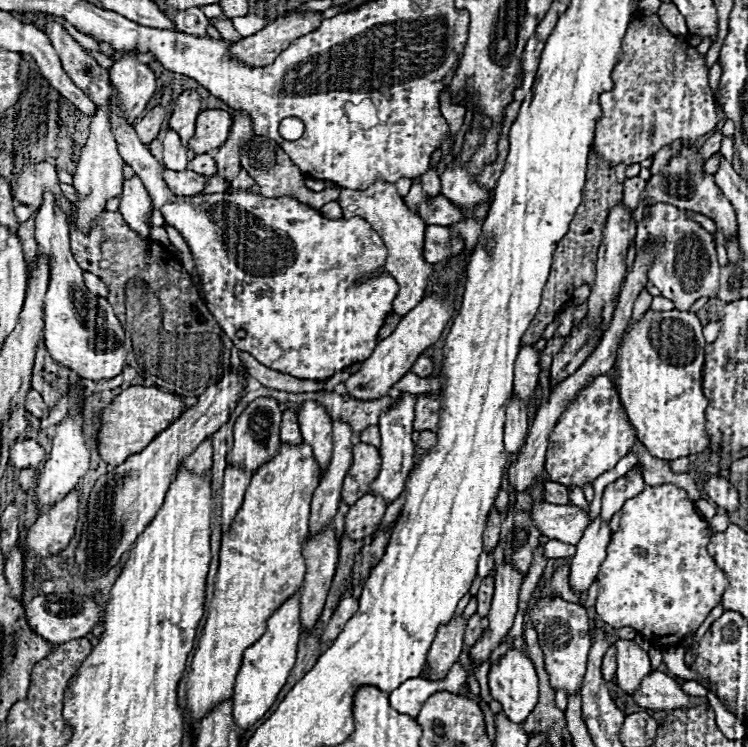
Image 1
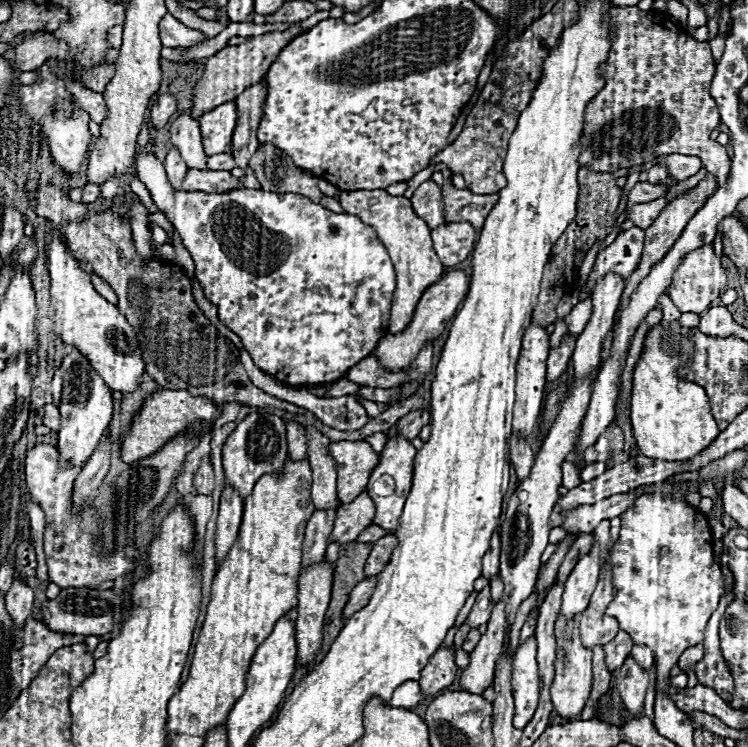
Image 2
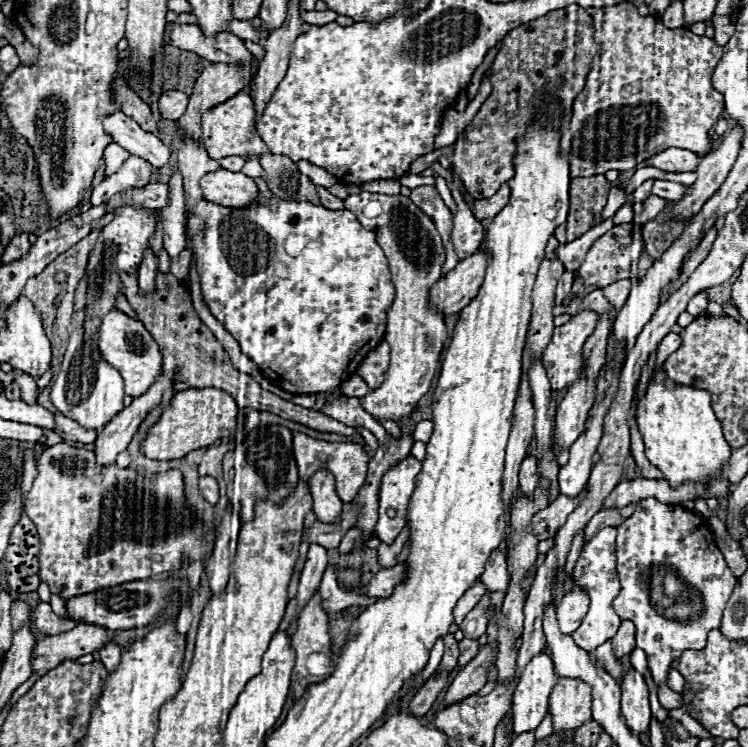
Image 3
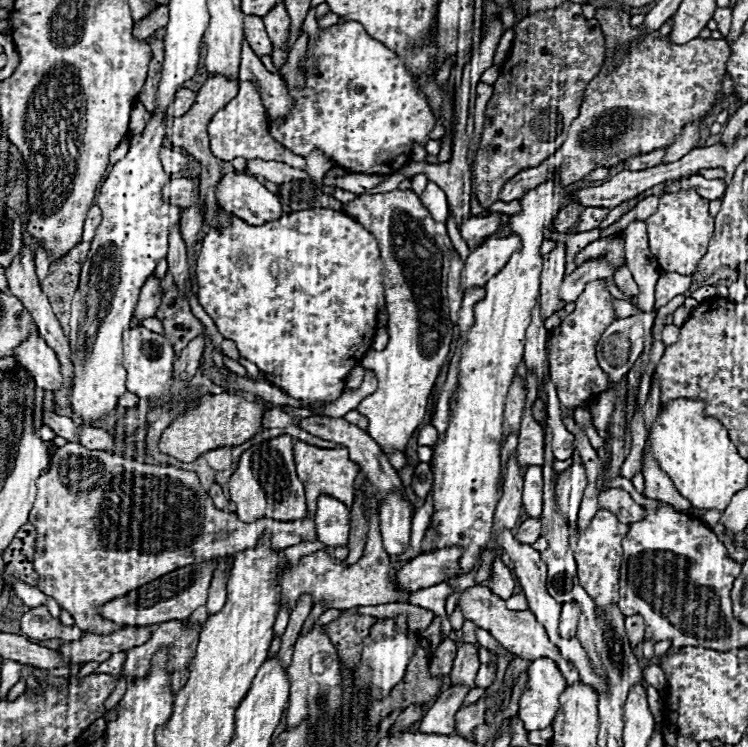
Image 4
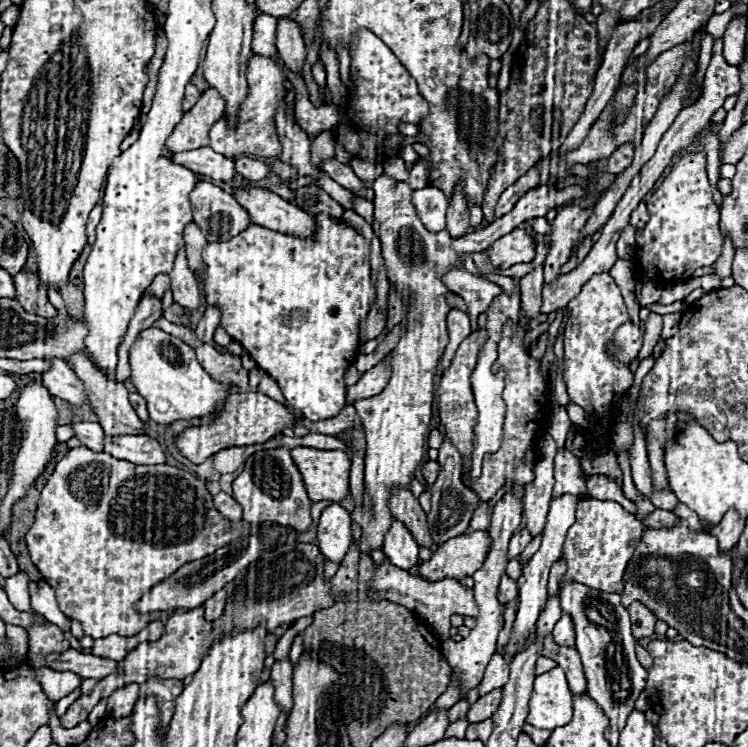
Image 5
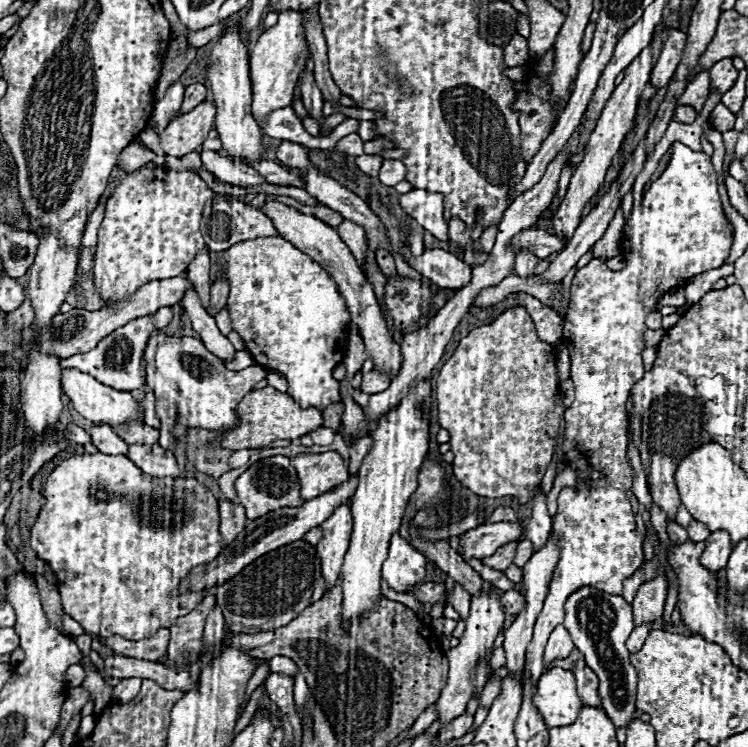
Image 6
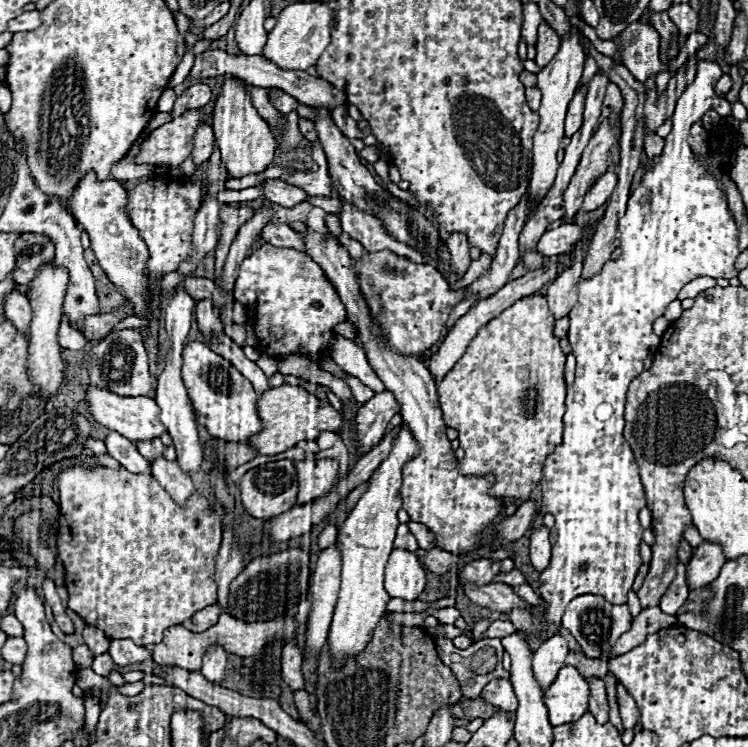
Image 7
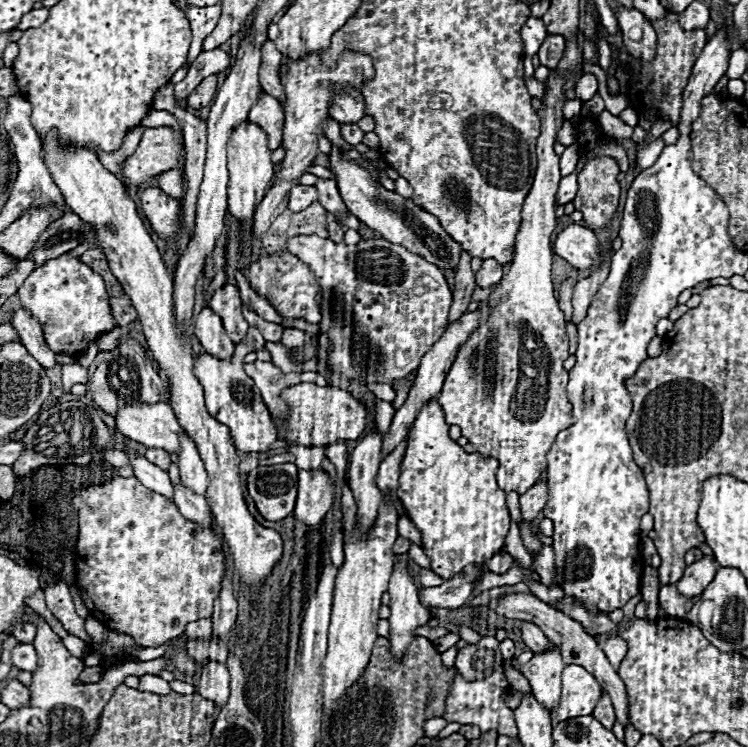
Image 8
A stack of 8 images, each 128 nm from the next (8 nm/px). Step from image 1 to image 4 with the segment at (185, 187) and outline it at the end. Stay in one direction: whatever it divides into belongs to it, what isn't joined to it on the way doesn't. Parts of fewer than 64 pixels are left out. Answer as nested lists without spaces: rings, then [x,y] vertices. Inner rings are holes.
[[[224,174],[214,186],[216,202],[222,210],[248,220],[248,224],[266,224],[282,216],[286,208],[280,204],[280,198],[268,192],[254,176],[250,174]]]

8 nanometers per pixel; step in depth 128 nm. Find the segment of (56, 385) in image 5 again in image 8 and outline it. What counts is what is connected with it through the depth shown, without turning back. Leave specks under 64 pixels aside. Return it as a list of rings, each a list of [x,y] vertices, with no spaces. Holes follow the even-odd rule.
[[[140,400],[118,408],[116,430],[126,438],[144,444],[146,448],[164,448],[166,452],[180,452],[180,424],[172,408],[164,402],[144,404]]]

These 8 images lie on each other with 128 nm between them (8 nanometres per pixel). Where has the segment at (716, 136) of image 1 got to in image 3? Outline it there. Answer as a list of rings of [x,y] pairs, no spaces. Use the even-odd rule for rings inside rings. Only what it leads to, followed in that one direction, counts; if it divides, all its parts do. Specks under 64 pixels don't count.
[[[668,148],[650,158],[650,166],[666,172],[694,172],[700,164],[700,158],[694,152],[682,148]]]

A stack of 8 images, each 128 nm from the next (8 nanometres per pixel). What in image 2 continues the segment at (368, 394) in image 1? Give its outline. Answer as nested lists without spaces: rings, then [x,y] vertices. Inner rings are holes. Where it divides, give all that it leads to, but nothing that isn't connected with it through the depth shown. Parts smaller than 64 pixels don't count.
[[[452,270],[448,272],[444,278],[440,278],[436,284],[432,284],[420,298],[416,310],[414,310],[414,316],[410,320],[410,324],[398,332],[398,334],[386,334],[376,350],[374,350],[374,356],[378,358],[378,362],[382,364],[384,370],[390,370],[390,372],[398,372],[398,370],[406,370],[408,364],[418,356],[418,352],[422,350],[422,346],[430,340],[436,340],[446,324],[454,318],[460,302],[464,300],[464,296],[468,294],[468,288],[470,288],[470,276],[464,272],[464,270]],[[338,380],[336,384],[332,384],[332,388],[330,388],[330,392],[328,392],[328,396],[332,396],[332,398],[336,398],[336,396],[346,396],[346,394],[356,394],[358,392],[358,388],[360,388],[360,384],[356,384],[356,382],[350,382],[350,380]]]

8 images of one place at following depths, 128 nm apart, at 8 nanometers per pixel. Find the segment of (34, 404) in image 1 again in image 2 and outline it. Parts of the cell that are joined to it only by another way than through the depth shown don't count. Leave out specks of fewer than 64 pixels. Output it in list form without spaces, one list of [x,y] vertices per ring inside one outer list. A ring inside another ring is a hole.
[[[46,404],[46,406],[38,408],[38,416],[42,418],[42,422],[44,422],[50,430],[54,430],[54,432],[60,430],[60,414],[58,414],[58,408],[56,408],[54,404]]]

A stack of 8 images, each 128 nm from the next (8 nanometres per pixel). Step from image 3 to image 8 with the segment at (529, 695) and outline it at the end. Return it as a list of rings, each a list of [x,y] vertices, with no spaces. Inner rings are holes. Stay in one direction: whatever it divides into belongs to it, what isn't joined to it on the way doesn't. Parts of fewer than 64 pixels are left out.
[[[568,664],[562,672],[562,696],[552,712],[552,724],[576,716],[588,716],[600,696],[602,688],[594,676],[576,664]]]

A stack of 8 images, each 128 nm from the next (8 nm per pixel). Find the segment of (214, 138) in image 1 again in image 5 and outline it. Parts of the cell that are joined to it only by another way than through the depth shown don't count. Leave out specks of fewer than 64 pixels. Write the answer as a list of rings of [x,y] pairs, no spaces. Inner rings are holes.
[[[254,54],[248,60],[248,94],[240,104],[240,110],[236,114],[236,128],[230,128],[228,118],[220,118],[210,128],[210,148],[216,154],[222,154],[226,158],[234,158],[238,154],[252,154],[258,158],[278,158],[282,152],[280,140],[276,136],[276,126],[272,120],[272,112],[276,112],[276,104],[284,94],[284,82],[286,74],[276,66],[272,58],[262,58]]]

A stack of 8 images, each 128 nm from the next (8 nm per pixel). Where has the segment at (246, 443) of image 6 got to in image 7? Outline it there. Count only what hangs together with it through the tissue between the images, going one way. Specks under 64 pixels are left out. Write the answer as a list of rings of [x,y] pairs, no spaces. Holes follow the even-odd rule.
[[[278,386],[268,388],[258,398],[258,416],[262,422],[262,430],[248,438],[248,446],[260,450],[260,454],[280,454],[288,448],[294,448],[298,442],[316,440],[320,432],[350,432],[350,422],[346,422],[336,408],[326,402],[320,402],[316,396],[304,392],[298,386]]]

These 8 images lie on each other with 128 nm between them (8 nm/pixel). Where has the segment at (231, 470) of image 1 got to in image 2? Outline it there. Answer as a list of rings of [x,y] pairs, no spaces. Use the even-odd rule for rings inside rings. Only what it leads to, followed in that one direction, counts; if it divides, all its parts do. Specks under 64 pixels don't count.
[[[224,486],[222,498],[220,498],[218,530],[216,530],[216,562],[218,564],[222,564],[224,556],[234,544],[240,522],[242,522],[242,498],[236,488]]]

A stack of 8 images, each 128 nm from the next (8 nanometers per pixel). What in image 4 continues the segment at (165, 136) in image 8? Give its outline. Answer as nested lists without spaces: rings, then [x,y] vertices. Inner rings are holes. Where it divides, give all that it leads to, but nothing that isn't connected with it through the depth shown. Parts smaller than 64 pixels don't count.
[[[208,76],[206,82],[202,84],[202,88],[198,90],[196,102],[192,104],[192,108],[190,108],[184,116],[172,118],[170,124],[168,124],[168,132],[166,132],[168,140],[170,140],[174,146],[184,148],[184,150],[186,150],[188,154],[192,154],[196,160],[200,160],[200,168],[202,168],[202,176],[204,176],[204,178],[200,178],[200,192],[204,194],[206,204],[204,204],[204,222],[202,222],[202,230],[200,230],[200,234],[198,234],[198,244],[200,244],[200,240],[204,238],[204,234],[210,230],[208,220],[216,214],[216,206],[214,206],[214,202],[216,202],[216,198],[214,198],[214,184],[216,184],[216,180],[220,180],[220,176],[222,176],[222,174],[220,174],[218,160],[216,160],[216,158],[212,156],[212,152],[210,152],[206,126],[208,126],[210,118],[212,118],[220,108],[224,108],[236,94],[238,94],[238,80],[230,80],[230,78],[224,78],[224,76]]]

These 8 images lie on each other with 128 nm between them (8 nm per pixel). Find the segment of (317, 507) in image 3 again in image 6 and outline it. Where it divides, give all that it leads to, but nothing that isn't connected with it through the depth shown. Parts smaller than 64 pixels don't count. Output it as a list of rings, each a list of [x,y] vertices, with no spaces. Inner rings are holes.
[[[346,504],[338,506],[330,514],[330,518],[320,524],[320,528],[322,528],[322,538],[316,544],[316,550],[322,562],[322,576],[330,590],[332,584],[336,584],[340,576],[340,566],[342,566],[342,560],[344,560],[344,554],[348,550],[350,536],[352,536],[350,506]]]

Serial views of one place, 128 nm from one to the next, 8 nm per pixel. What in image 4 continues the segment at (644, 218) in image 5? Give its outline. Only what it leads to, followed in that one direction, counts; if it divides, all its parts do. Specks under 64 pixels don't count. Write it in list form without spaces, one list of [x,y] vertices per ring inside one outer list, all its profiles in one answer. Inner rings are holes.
[[[632,222],[624,230],[624,242],[626,242],[626,262],[630,272],[634,274],[634,280],[640,288],[640,294],[636,300],[640,302],[640,308],[646,312],[652,312],[654,308],[654,286],[660,276],[656,258],[648,250],[648,236],[646,236],[646,224],[644,222]]]

